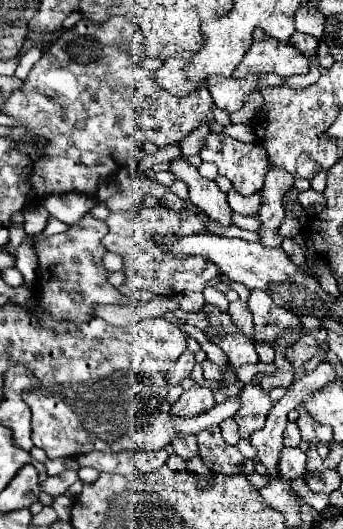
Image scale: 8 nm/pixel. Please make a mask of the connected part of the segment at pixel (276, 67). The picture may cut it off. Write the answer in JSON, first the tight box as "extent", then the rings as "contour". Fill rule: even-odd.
{"extent":[233,28,309,78],"contour":[[[259,28],[253,30],[253,44],[245,52],[241,64],[235,68],[233,76],[243,78],[247,74],[279,74],[295,76],[309,72],[309,60],[293,46],[283,44]]]}

